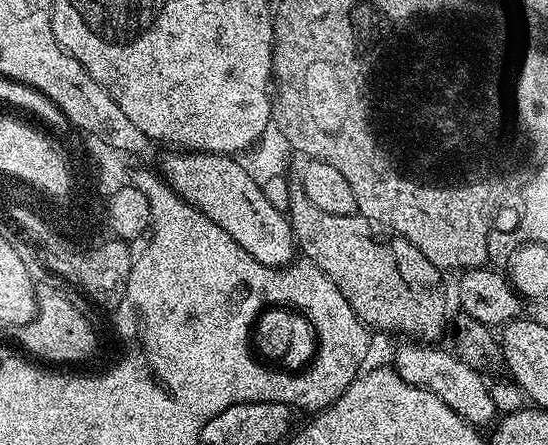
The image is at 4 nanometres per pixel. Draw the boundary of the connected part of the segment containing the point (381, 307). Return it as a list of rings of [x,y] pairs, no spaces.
[[[290,183],[291,202],[287,209],[289,225],[293,237],[297,240],[300,255],[310,260],[335,286],[339,286],[339,294],[347,298],[351,310],[365,323],[366,328],[381,332],[398,332],[401,338],[412,338],[417,342],[437,342],[447,332],[447,316],[445,320],[445,284],[441,281],[442,269],[437,268],[407,238],[390,228],[384,228],[379,222],[369,220],[366,216],[354,214],[340,216],[326,214],[319,206],[311,206],[311,198],[301,189],[300,183]]]

